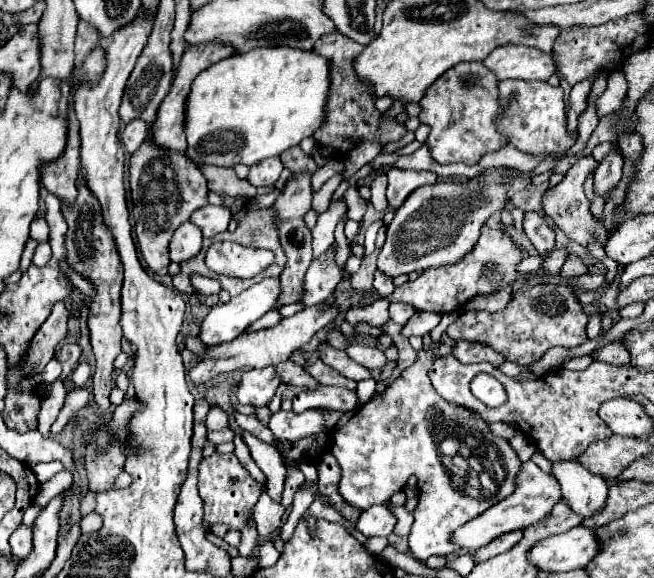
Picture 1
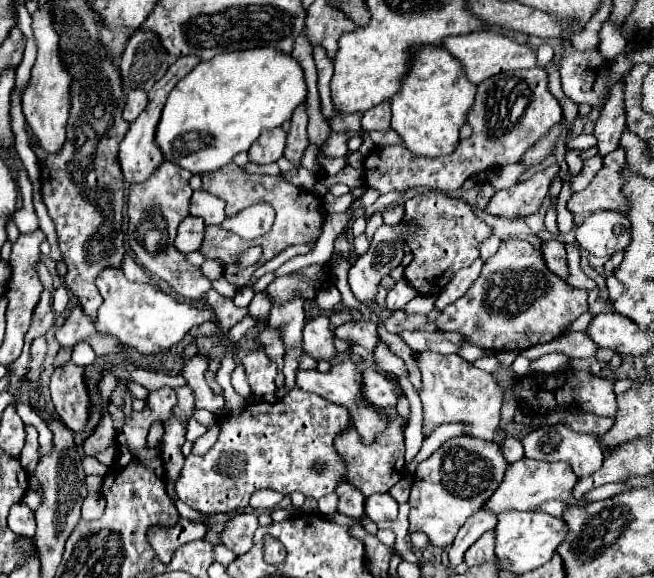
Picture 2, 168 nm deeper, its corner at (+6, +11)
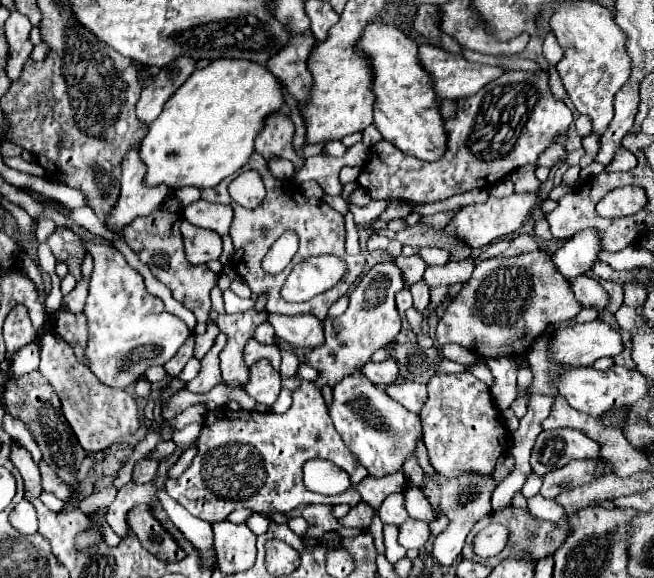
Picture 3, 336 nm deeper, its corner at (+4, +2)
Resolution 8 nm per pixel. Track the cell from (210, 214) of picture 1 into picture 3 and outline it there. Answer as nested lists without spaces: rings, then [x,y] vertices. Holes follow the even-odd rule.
[[[196,201],[182,211],[184,219],[196,227],[204,227],[216,231],[218,235],[226,235],[232,221],[232,207],[230,205],[216,205],[206,201]]]

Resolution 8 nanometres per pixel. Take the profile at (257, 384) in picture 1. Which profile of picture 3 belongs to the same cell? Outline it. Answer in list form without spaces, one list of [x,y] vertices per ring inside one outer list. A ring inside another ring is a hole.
[[[260,359],[250,367],[250,379],[244,391],[262,405],[272,405],[280,393],[280,373],[270,365],[268,359]]]

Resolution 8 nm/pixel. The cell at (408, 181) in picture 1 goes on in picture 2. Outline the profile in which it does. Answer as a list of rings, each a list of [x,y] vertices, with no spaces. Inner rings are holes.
[[[542,68],[496,74],[484,80],[476,92],[476,104],[470,110],[468,124],[474,128],[470,140],[460,140],[456,152],[429,158],[406,152],[402,146],[374,150],[364,162],[364,180],[380,194],[392,190],[410,190],[418,186],[438,190],[458,190],[472,174],[488,168],[502,168],[518,162],[544,134],[562,120],[560,102],[548,90],[548,72]]]

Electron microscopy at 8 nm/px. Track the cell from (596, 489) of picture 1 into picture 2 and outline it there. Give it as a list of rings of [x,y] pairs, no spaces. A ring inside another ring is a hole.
[[[554,424],[554,426],[540,426],[536,432],[530,432],[524,440],[524,454],[528,458],[536,458],[536,460],[544,460],[544,462],[568,462],[572,466],[572,472],[576,474],[576,478],[584,478],[594,474],[604,460],[604,452],[602,446],[598,442],[598,436],[590,436],[590,434],[578,434],[574,430],[570,430],[564,424]]]

